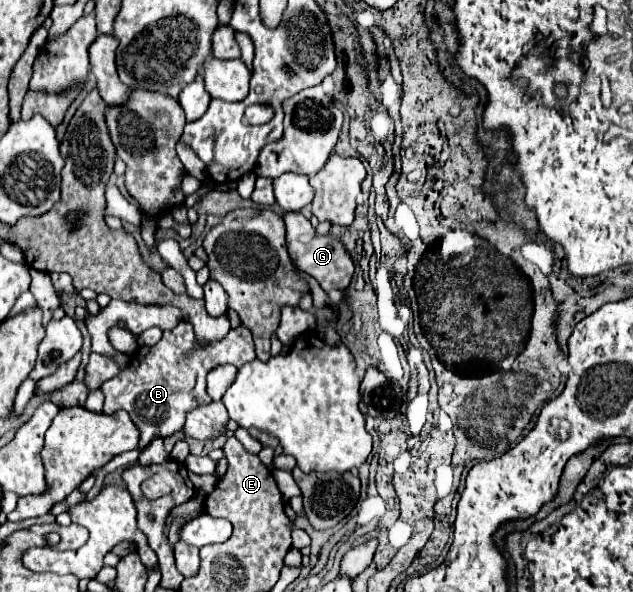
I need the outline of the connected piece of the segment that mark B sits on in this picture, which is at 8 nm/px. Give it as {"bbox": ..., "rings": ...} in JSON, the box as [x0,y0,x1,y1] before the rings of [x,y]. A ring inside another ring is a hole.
{"bbox":[102,320,254,448],"rings":[[[182,320],[176,328],[166,330],[158,344],[140,346],[138,352],[130,356],[128,368],[118,376],[102,384],[106,396],[104,414],[114,414],[116,410],[126,410],[132,416],[140,432],[138,448],[148,446],[154,438],[168,438],[182,430],[186,414],[202,404],[208,404],[206,394],[206,374],[220,364],[234,364],[236,368],[254,360],[254,342],[248,328],[240,326],[230,330],[224,340],[216,340],[208,346],[198,346],[192,324]]]}

